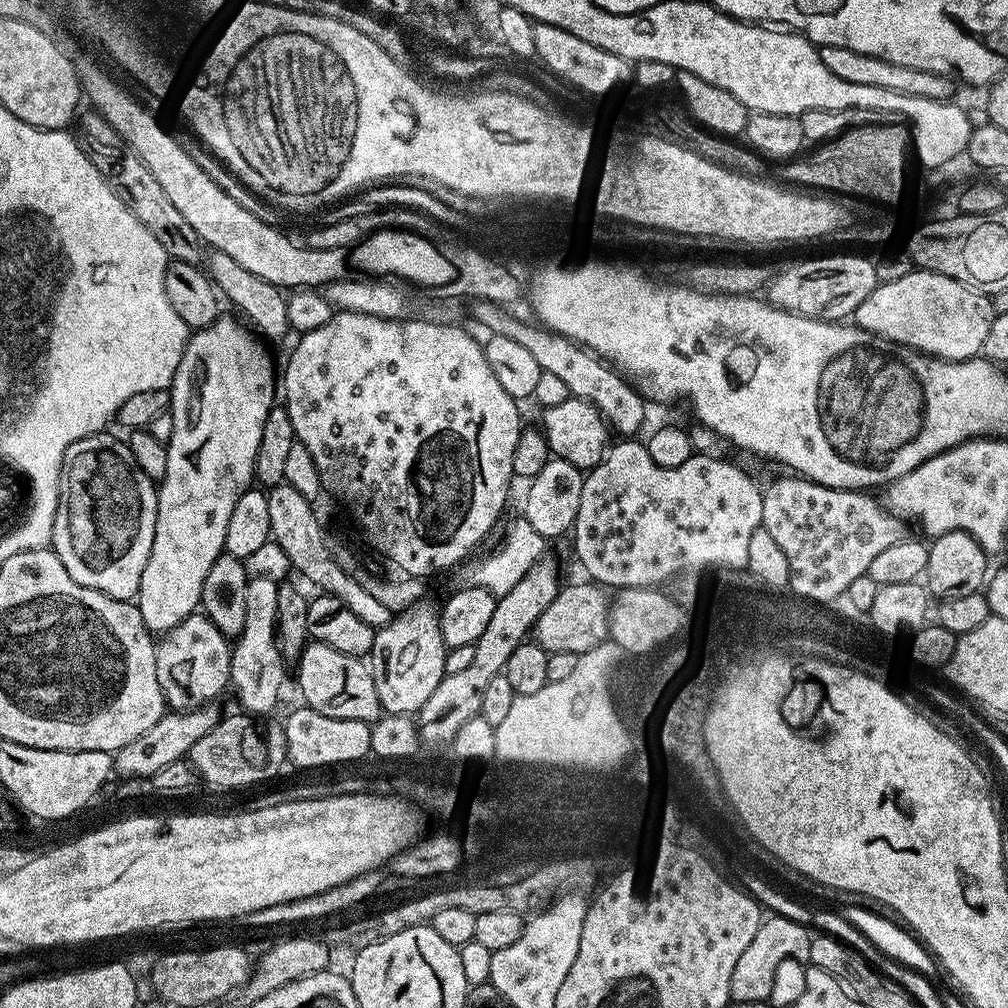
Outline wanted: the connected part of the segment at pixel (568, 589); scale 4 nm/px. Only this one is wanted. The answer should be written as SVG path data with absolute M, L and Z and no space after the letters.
M595 582L587 583L565 583L554 602L550 602L550 606L546 606L538 618L534 627L534 640L545 652L589 652L609 639L609 593Z

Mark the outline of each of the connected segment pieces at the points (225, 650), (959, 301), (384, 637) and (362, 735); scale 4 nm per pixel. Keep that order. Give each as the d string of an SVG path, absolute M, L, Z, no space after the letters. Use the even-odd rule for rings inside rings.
M193 614L159 637L156 645L156 669L165 705L177 712L188 712L191 708L202 708L219 701L224 688L226 692L232 679L232 650L229 641L218 630L218 626L214 626L214 622L210 622L203 614Z
M913 270L905 277L893 281L877 283L876 289L858 306L854 313L857 328L889 340L891 344L900 344L904 348L915 348L927 356L935 356L937 360L970 360L981 355L986 334L990 334L990 326L994 315L994 307L985 293L971 288L963 280L955 280L946 274Z
M427 602L413 604L399 613L382 628L376 629L376 637L366 663L374 678L374 690L378 690L381 709L394 714L419 713L430 694L438 690L445 678L444 667L448 649L444 646L440 629L440 614Z
M299 707L282 720L287 759L291 763L293 760L300 768L328 768L331 764L352 764L371 753L372 729L366 722L330 718L326 714L318 714L318 710L313 708Z

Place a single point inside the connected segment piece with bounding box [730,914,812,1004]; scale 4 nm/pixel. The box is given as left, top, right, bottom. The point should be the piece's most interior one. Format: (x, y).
(779, 938)

